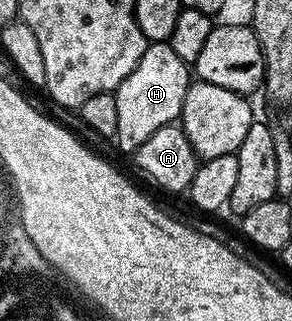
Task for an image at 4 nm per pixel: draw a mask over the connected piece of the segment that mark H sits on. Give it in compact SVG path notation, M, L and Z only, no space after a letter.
M155 41L146 44L143 59L139 59L139 63L135 63L135 71L131 71L131 75L127 75L127 79L123 79L123 83L119 83L119 87L113 93L115 107L119 114L115 144L129 155L136 154L137 149L143 147L143 143L147 143L147 139L151 139L151 135L155 135L155 131L159 131L159 127L174 124L181 116L183 99L187 95L190 84L190 62L179 59L179 55L175 55L175 51L166 42Z

